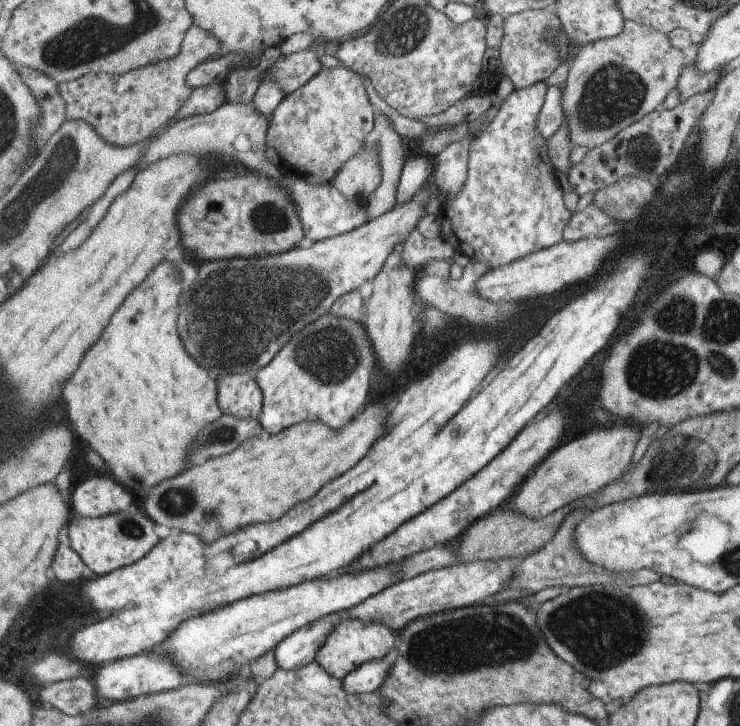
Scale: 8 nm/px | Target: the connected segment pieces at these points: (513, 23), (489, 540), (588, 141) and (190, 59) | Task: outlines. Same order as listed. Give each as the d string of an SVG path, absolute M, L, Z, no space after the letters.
M527 10L503 20L503 38L499 48L501 74L513 82L515 90L529 88L537 82L545 82L559 66L555 46L547 44L545 36L549 30L559 30L561 22L553 10Z
M501 508L495 514L489 514L487 518L481 518L477 522L473 522L465 536L463 542L459 546L459 562L469 562L469 560L497 560L497 558L505 558L505 556L523 556L531 550L537 550L551 542L551 536L555 534L555 530L559 528L561 520L565 518L567 508L559 508L559 512L553 512L551 516L545 516L543 520L527 520L525 516L519 516L507 508Z
M625 20L621 34L607 40L585 44L579 50L579 54L571 60L571 68L567 72L565 88L561 94L561 108L563 114L567 116L571 146L583 146L587 150L601 146L603 142L611 140L619 130L635 124L649 112L661 108L663 98L667 96L667 92L671 92L671 88L677 86L683 70L685 68L683 68L681 50L669 42L667 34L631 20Z
M193 26L187 32L183 52L179 58L153 64L129 74L111 76L111 74L89 74L71 84L63 84L61 96L67 102L67 122L85 120L95 132L117 148L131 148L143 144L163 126L167 126L193 96L195 88L189 88L185 78L201 62L215 60L215 54L221 50L221 40L209 34L205 28Z

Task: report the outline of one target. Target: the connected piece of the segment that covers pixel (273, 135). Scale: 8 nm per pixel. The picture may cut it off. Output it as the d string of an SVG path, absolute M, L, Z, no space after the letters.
M325 68L279 104L269 128L265 160L281 168L285 176L297 176L309 184L329 184L375 134L373 112L375 106L371 106L363 80L353 68Z

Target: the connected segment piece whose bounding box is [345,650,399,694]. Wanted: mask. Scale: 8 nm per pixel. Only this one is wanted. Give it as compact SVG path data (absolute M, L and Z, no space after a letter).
M395 650L383 660L371 660L367 664L363 664L361 668L357 668L355 672L351 672L345 678L345 690L349 694L375 694L375 692L379 692L387 684L397 660L399 660L399 654Z

